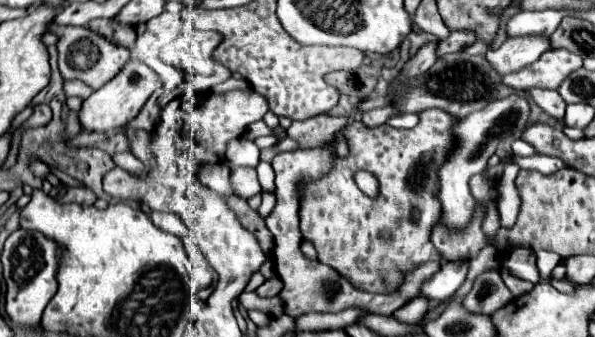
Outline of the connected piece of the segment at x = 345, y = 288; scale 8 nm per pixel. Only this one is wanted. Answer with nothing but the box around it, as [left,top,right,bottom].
[266,147,440,319]

